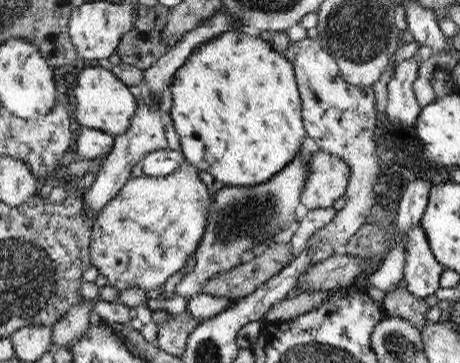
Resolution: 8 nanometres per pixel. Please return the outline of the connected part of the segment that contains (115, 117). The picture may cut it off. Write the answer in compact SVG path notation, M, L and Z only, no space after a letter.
M90 67L80 75L75 89L77 117L82 126L102 129L115 137L125 135L132 128L132 120L141 106L130 86L116 73L104 67Z

